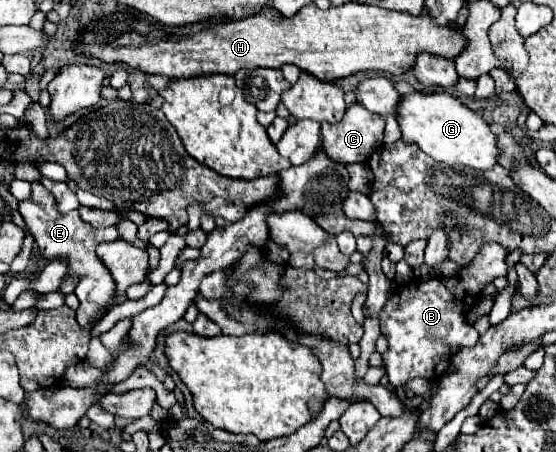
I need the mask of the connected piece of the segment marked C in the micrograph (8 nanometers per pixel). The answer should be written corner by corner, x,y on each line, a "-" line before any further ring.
352,103
346,109
344,119
338,125
326,125
322,123
320,127
320,135
322,135
322,151
336,163
362,163
366,161
372,151
382,145
382,135
384,135
384,117
374,115
370,111
366,111
362,105

